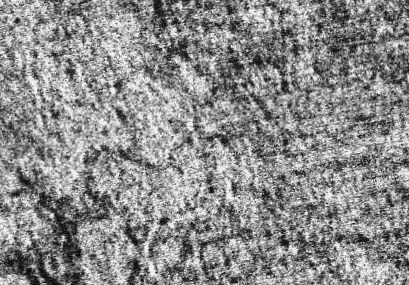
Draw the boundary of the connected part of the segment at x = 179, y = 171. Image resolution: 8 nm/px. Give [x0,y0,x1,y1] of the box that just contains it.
[89,136,209,228]

